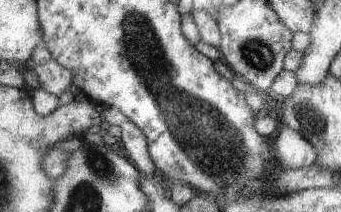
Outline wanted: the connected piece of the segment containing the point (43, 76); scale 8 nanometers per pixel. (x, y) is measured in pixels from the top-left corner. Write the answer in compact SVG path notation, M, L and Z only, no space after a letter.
M50 58L44 63L32 64L30 67L37 74L40 88L46 92L60 96L62 92L66 92L72 86L75 72L72 69L63 67L54 58Z

